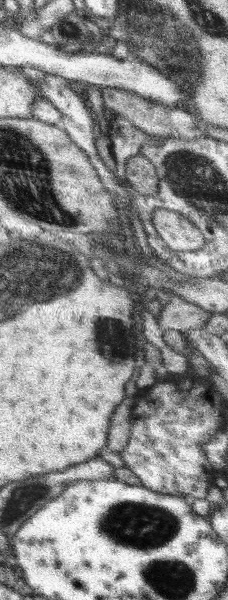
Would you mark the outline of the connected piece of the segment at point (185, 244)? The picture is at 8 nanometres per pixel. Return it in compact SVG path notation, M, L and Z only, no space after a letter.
M162 207L152 217L152 224L169 249L176 252L197 251L205 244L205 237L187 218Z

